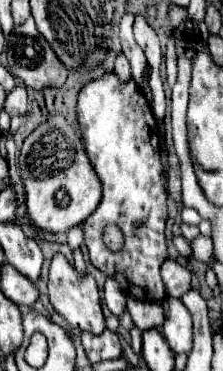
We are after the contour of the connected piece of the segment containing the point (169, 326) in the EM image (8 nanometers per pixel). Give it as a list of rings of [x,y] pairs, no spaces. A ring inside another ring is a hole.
[[[166,297],[164,299],[164,313],[166,313],[166,319],[162,325],[164,339],[168,341],[168,345],[174,353],[188,353],[192,349],[192,317],[190,317],[190,311],[184,307],[184,303],[180,299]]]

